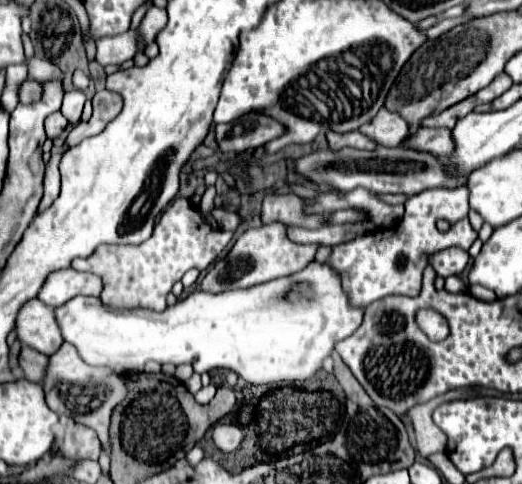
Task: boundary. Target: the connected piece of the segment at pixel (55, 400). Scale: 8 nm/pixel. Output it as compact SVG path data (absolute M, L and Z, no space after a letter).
M63 342L61 348L53 356L49 356L45 380L41 382L41 386L45 390L47 406L53 412L71 416L79 424L93 428L97 432L97 436L101 438L105 450L109 452L109 438L107 436L109 436L111 410L127 396L127 386L119 374L115 374L109 368L95 368L95 366L85 364L73 346Z

